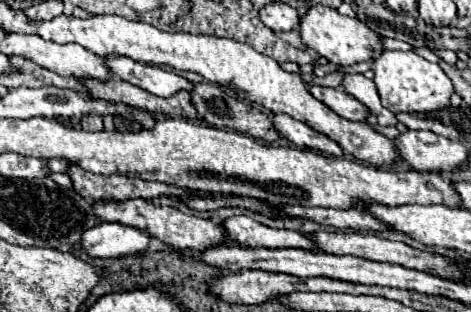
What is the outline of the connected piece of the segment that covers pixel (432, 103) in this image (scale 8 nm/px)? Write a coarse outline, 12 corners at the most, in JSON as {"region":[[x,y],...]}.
{"region":[[384,50],[372,70],[394,114],[450,106],[452,80],[416,52]]}

